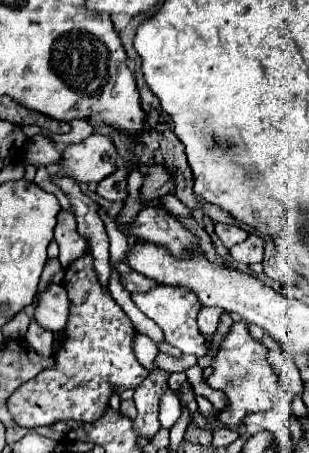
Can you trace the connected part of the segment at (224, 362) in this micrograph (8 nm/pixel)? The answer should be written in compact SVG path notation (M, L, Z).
M244 321L232 325L230 335L222 343L212 367L214 367L214 373L208 377L208 385L212 389L224 391L230 401L230 409L220 413L222 423L236 425L244 419L246 413L258 413L258 411L272 409L278 375L274 367L268 363L268 349L250 335Z

